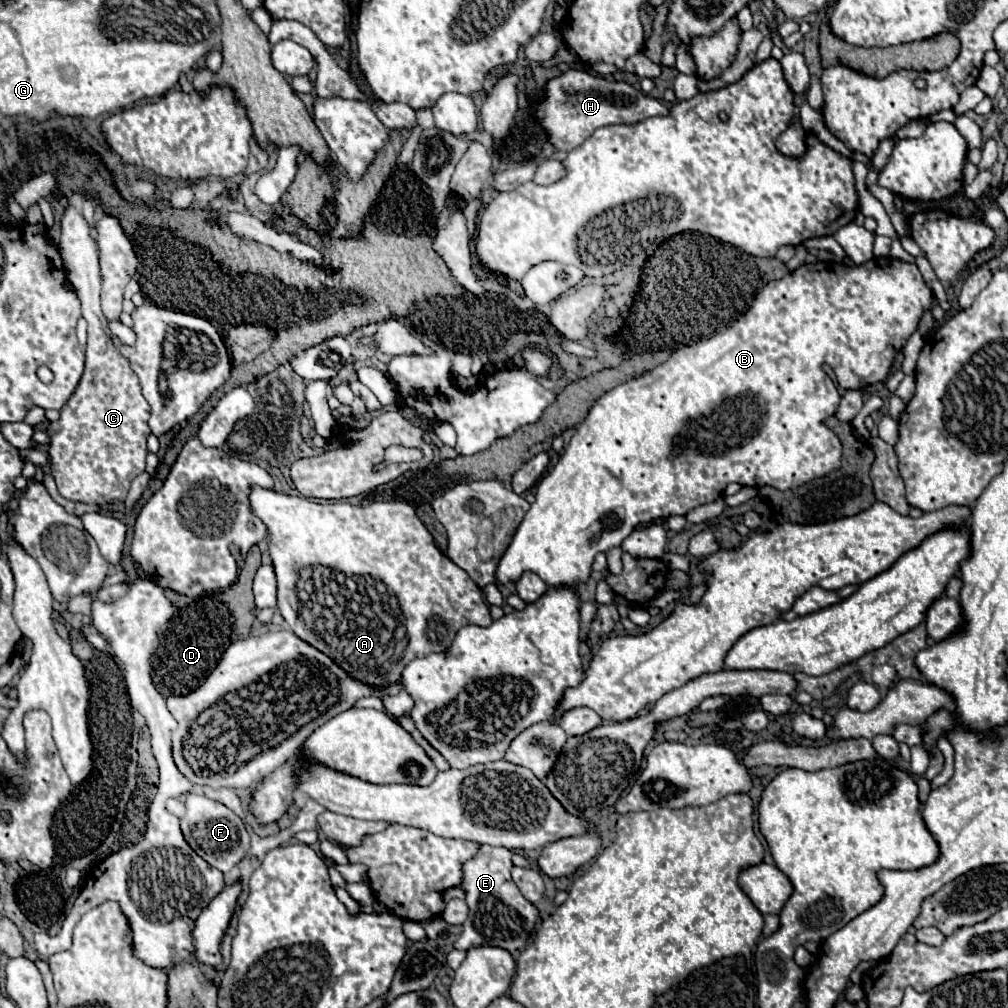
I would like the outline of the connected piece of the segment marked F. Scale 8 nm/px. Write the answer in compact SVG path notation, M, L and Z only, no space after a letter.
M189 792L185 798L185 816L181 818L181 830L183 836L187 838L187 844L211 866L215 866L217 870L221 870L223 874L231 872L241 858L245 856L247 848L249 848L249 834L245 830L243 820L229 810L225 804L211 800L203 794L195 794Z

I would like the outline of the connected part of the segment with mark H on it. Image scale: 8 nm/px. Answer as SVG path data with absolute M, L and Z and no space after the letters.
M575 70L561 74L559 78L553 78L545 86L547 98L537 104L533 110L537 122L549 132L549 142L565 152L575 150L579 144L583 144L597 128L607 124L619 124L619 122L635 122L649 116L667 116L669 110L659 100L635 90L627 82L607 82L601 76L593 76L587 70Z

